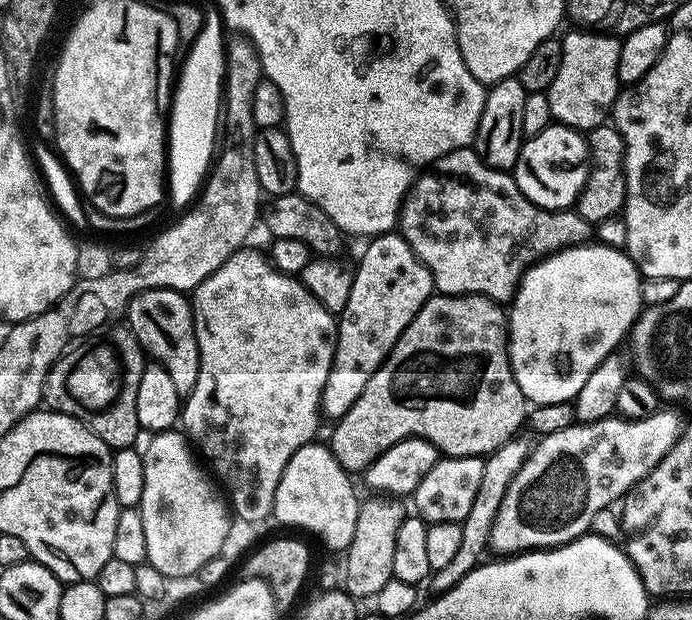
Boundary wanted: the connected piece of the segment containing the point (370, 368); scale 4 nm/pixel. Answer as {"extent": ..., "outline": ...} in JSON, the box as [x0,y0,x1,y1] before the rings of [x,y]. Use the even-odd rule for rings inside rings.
{"extent":[320,231,434,422],"outline":[[[399,231],[382,232],[365,244],[368,245],[360,261],[354,264],[350,298],[346,298],[346,306],[338,314],[334,362],[330,378],[326,378],[324,399],[320,401],[321,413],[332,422],[354,406],[366,382],[380,369],[398,338],[402,338],[402,330],[410,326],[418,310],[434,294],[430,270]]]}

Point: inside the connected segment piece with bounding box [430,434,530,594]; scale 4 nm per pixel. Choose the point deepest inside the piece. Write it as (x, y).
(500, 465)

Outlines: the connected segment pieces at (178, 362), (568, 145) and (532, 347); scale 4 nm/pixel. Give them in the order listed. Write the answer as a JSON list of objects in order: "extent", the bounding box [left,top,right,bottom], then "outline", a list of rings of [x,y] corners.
[{"extent":[126,288,200,398],"outline":[[[147,288],[133,296],[126,309],[127,316],[127,327],[132,329],[141,348],[168,371],[178,394],[187,398],[194,390],[194,382],[198,382],[200,369],[200,351],[189,297],[169,288]]]},{"extent":[514,122,590,212],"outline":[[[553,122],[542,134],[527,137],[520,147],[514,175],[518,190],[530,198],[539,208],[553,212],[571,209],[582,194],[588,181],[590,157],[585,133],[577,128]]]},{"extent":[507,242,645,405],"outline":[[[585,242],[550,252],[525,270],[520,285],[507,309],[508,357],[518,390],[522,390],[529,405],[566,404],[575,401],[586,386],[586,378],[598,370],[606,357],[631,333],[633,324],[645,307],[643,286],[645,281],[636,269],[636,263],[623,247]]]}]

